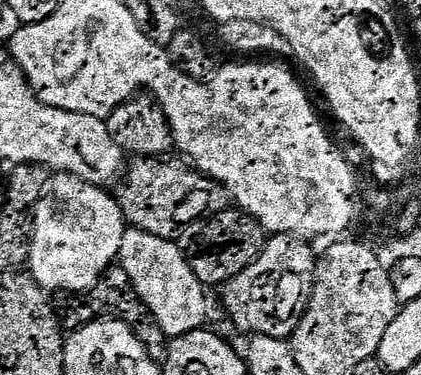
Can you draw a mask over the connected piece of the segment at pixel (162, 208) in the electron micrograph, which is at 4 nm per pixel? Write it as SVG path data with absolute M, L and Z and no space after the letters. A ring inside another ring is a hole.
M138 156L133 161L124 174L126 183L116 190L118 207L133 229L160 236L169 242L181 243L182 238L190 238L195 228L215 216L216 184L211 178L191 168L185 161L164 162L168 160L158 156Z

